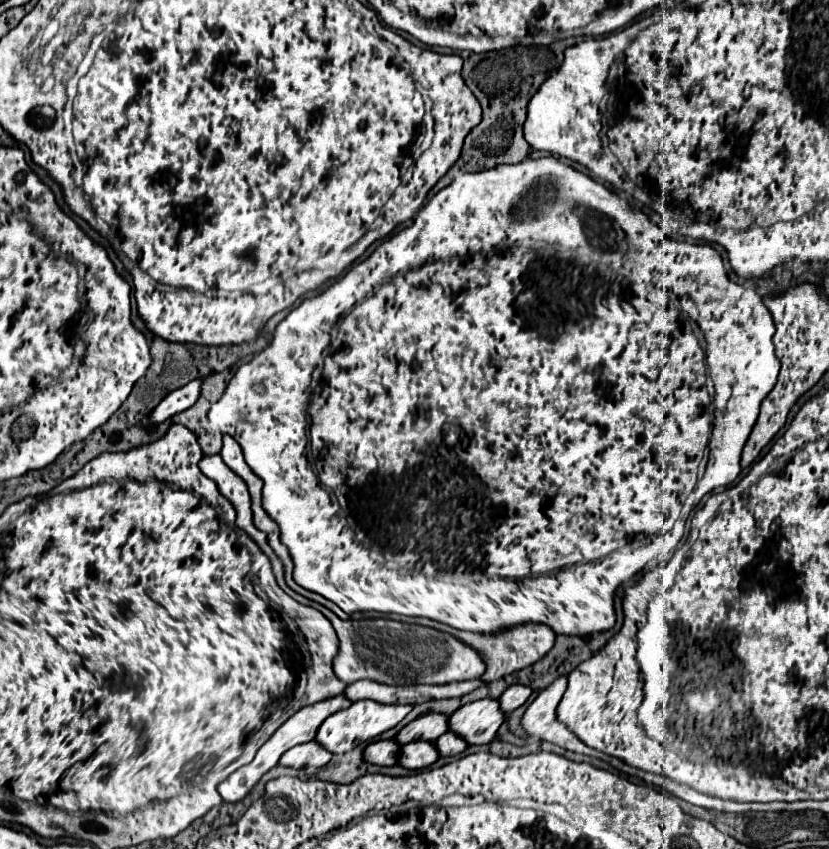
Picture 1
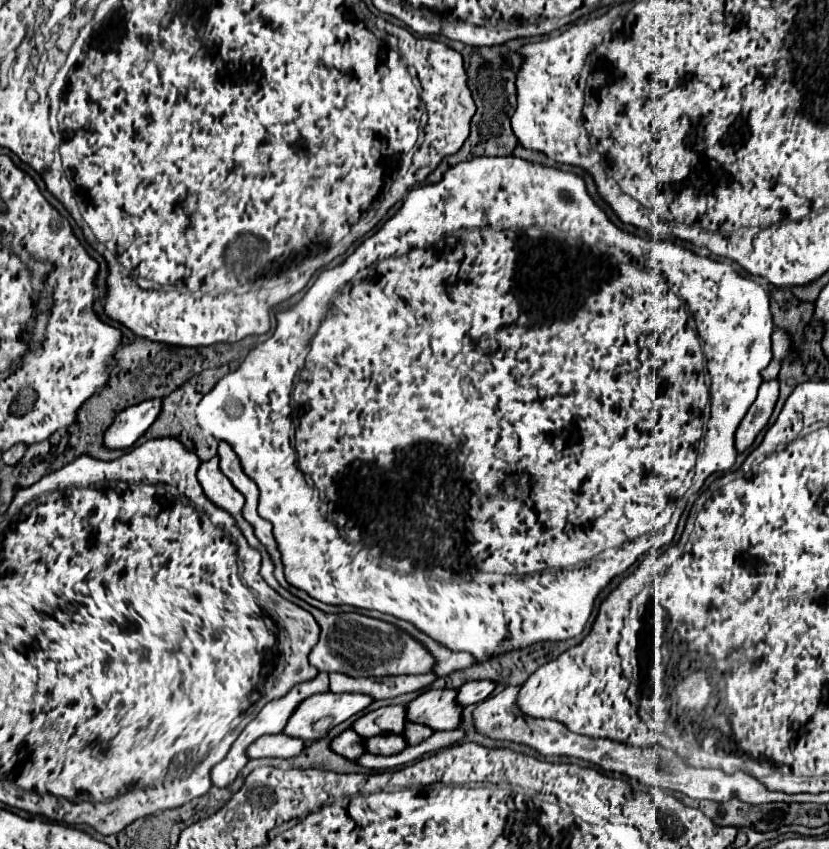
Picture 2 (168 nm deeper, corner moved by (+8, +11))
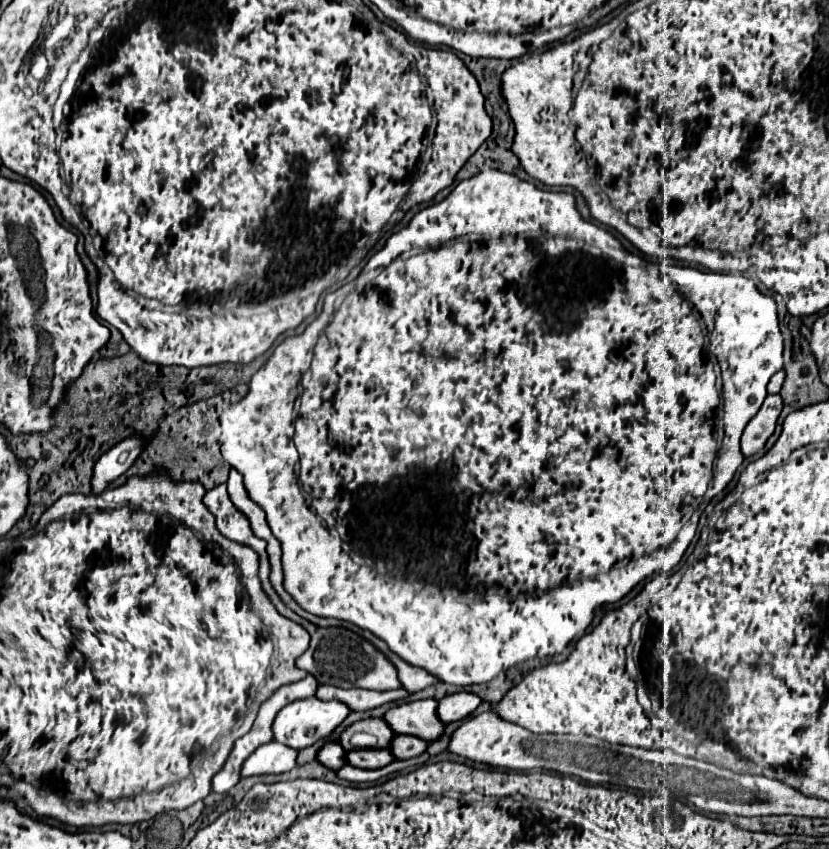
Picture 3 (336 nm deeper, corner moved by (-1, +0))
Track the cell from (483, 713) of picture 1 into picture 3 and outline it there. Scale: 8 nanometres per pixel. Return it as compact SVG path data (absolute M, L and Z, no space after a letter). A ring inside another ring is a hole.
M438 700L406 702L386 712L386 722L396 734L412 734L434 742L444 734L444 722L438 720Z

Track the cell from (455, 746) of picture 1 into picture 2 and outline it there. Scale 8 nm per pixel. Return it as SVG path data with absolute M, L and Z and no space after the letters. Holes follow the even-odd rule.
M405 723L405 733L403 733L403 737L405 737L405 741L409 743L409 745L417 745L417 743L421 743L423 739L427 739L427 737L431 737L433 735L433 729L429 729L429 727L425 727L425 725L419 725L419 723Z

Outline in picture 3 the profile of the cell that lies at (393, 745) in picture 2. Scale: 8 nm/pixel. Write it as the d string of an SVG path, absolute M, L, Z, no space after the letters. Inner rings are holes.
M358 748L358 750L350 750L346 758L356 768L382 768L396 760L394 754L386 748Z

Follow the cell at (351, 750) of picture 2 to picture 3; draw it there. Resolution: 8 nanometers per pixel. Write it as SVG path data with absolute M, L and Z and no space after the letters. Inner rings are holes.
M328 742L324 744L324 748L318 752L318 760L332 768L332 770L340 770L342 766L346 766L346 750L338 744L338 742Z

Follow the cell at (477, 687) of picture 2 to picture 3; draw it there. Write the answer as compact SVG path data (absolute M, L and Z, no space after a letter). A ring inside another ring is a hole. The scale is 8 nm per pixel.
M458 692L452 696L446 696L440 700L438 706L438 716L440 720L444 720L446 724L462 720L466 716L470 716L478 706L480 706L480 698L472 692Z

